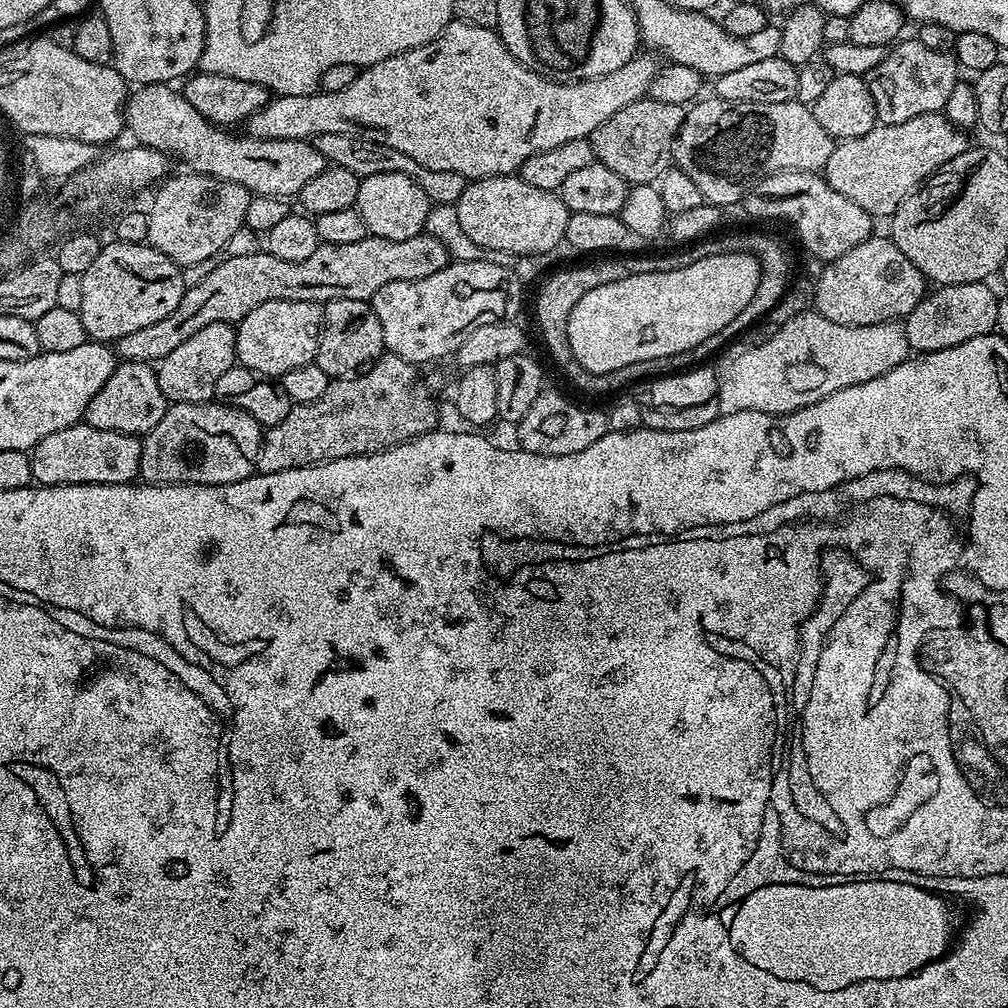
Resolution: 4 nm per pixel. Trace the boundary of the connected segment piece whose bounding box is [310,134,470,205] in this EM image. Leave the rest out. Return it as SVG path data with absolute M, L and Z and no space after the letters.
M318 134L310 142L329 165L350 170L361 178L374 174L406 174L414 182L418 182L418 186L422 186L433 205L455 205L458 198L462 198L462 190L466 190L470 183L467 176L454 174L454 170L426 170L426 166L414 162L414 158L400 153L399 150L390 150L390 146L350 134Z

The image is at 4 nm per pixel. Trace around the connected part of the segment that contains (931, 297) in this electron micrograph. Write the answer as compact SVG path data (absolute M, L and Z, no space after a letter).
M984 282L946 284L932 290L936 292L929 291L902 321L909 349L916 354L946 350L970 338L989 335L996 328L1000 300L988 287L989 285Z

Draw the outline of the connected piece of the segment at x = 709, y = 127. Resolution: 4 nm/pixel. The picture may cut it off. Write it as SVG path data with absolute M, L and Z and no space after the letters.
M709 95L709 100L700 98L685 111L684 124L676 135L674 149L675 167L681 168L694 181L694 186L703 194L705 201L717 206L736 204L744 191L774 172L819 173L830 158L834 141L826 130L822 130L818 118L814 118L811 107L799 100L786 102L730 102L719 96Z

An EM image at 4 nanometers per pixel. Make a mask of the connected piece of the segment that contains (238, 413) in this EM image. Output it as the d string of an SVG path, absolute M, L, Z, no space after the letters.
M169 403L162 422L142 440L139 479L145 484L229 484L256 472L262 426L246 410L228 404Z

